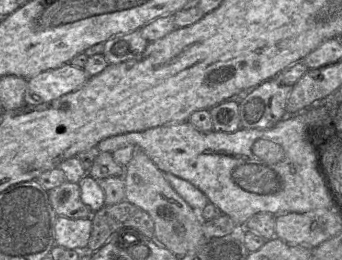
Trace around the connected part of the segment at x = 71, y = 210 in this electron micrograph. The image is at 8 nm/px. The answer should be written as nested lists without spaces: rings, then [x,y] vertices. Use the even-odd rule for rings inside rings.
[[[65,181],[47,192],[50,204],[57,216],[69,219],[91,217],[93,212],[81,201],[78,183]]]

